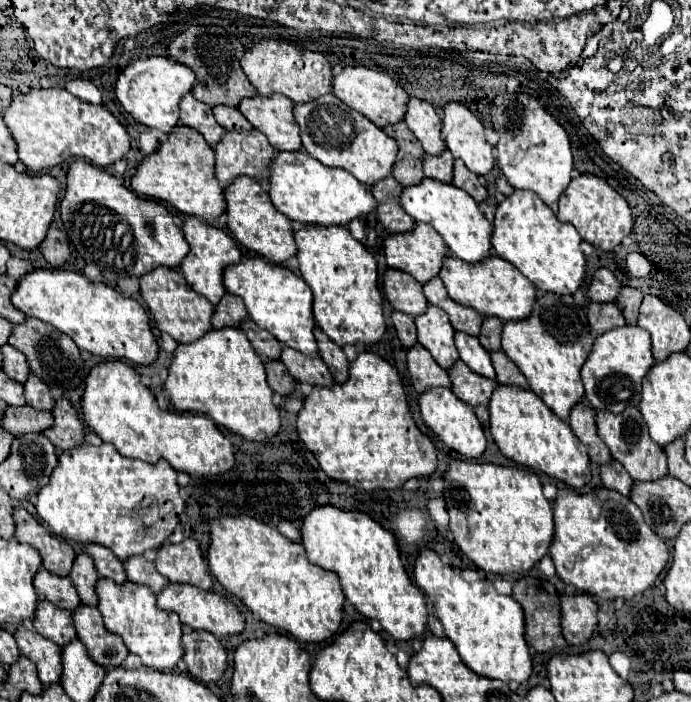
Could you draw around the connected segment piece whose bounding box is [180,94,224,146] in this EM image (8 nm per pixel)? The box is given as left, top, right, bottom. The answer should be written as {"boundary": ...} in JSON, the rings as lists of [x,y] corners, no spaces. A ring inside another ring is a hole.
{"boundary":[[[184,94],[180,100],[180,124],[198,130],[210,146],[214,146],[224,132],[224,128],[214,120],[212,108],[200,100],[194,100],[192,94]]]}

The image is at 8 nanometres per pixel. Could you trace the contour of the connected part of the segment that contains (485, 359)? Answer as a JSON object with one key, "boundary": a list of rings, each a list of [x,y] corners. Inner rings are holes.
{"boundary":[[[456,332],[454,334],[454,344],[458,348],[460,358],[468,364],[468,368],[484,378],[494,378],[494,368],[490,362],[490,354],[480,346],[476,336],[470,336],[466,332]]]}

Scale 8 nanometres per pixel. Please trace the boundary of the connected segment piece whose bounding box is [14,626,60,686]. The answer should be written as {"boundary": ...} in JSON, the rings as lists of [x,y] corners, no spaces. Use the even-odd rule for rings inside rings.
{"boundary":[[[20,626],[14,632],[14,640],[16,640],[20,652],[36,664],[40,682],[44,686],[56,684],[58,682],[58,672],[60,672],[60,656],[58,656],[60,646],[50,642],[48,638],[40,636],[38,632],[28,630],[26,626]]]}

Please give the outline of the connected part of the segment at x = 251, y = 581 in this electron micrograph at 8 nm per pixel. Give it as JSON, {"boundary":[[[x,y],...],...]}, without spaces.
{"boundary":[[[218,516],[210,522],[210,546],[208,546],[208,564],[218,582],[236,598],[244,602],[248,610],[258,614],[262,622],[276,626],[280,632],[292,634],[302,642],[324,642],[330,638],[342,620],[344,594],[338,582],[338,576],[330,570],[314,566],[308,562],[302,546],[282,536],[276,528],[270,528],[264,522],[258,522],[250,516]]]}

